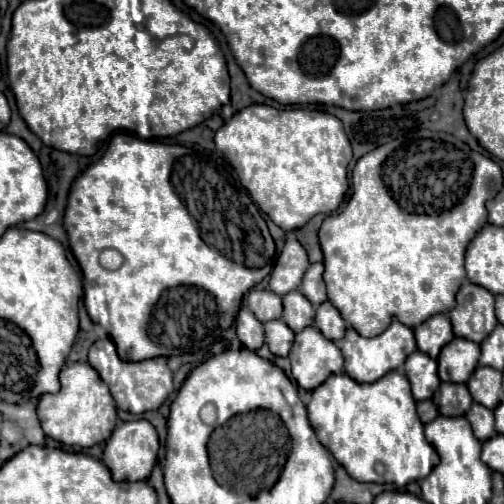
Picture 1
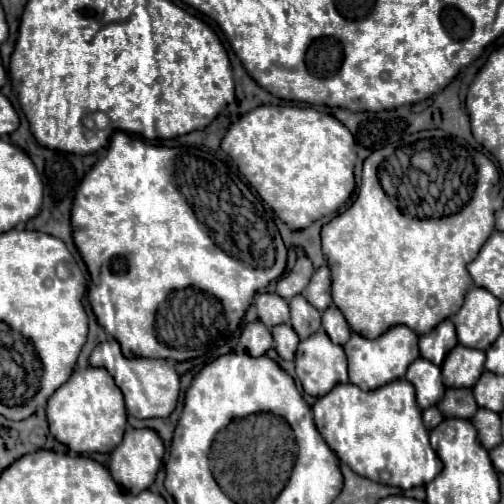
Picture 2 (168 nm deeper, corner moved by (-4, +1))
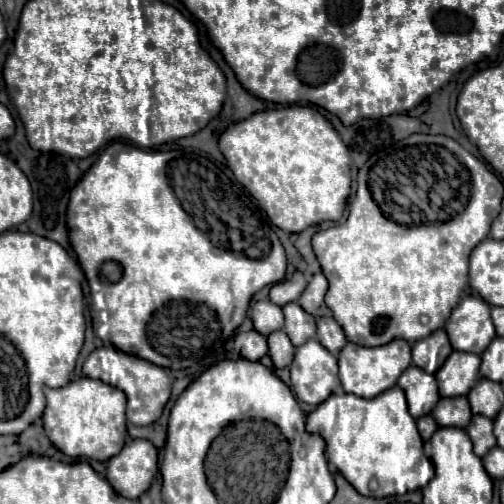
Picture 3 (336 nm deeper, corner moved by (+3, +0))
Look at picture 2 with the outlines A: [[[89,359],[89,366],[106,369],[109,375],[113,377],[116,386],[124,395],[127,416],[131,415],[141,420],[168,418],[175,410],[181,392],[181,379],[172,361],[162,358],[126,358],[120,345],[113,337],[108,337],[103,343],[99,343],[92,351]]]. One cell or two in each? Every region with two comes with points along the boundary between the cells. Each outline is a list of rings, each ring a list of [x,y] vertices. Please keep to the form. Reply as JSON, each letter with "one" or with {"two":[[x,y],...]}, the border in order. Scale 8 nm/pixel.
{"A":"one"}

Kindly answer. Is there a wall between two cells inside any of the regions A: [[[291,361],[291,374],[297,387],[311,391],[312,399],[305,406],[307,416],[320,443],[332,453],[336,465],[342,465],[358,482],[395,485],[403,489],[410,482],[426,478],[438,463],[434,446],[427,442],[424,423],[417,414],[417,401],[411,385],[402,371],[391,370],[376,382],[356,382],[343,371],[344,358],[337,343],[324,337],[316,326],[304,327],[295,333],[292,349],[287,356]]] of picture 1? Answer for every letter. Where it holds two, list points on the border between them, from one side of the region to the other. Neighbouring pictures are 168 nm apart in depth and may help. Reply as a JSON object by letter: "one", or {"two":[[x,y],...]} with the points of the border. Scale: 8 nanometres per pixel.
{"A":{"two":[[342,371],[330,373],[310,390]]}}

